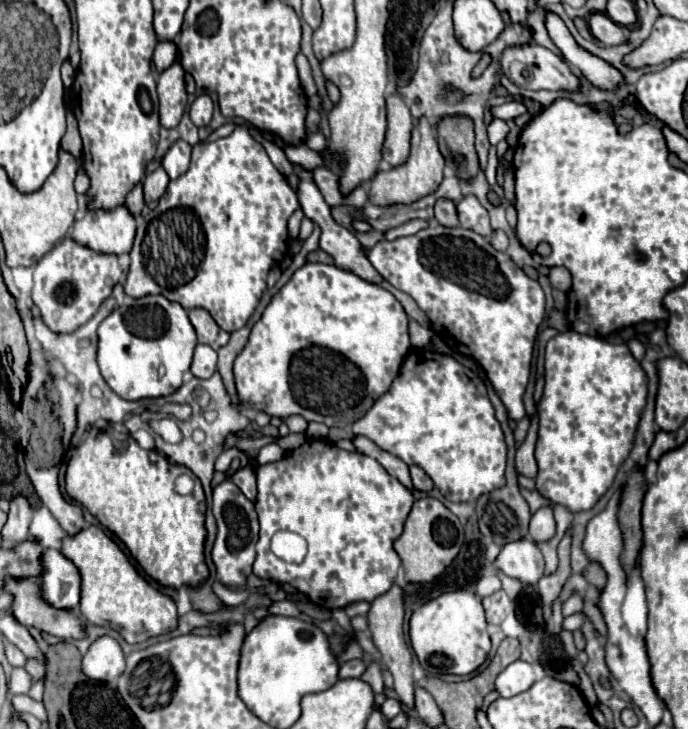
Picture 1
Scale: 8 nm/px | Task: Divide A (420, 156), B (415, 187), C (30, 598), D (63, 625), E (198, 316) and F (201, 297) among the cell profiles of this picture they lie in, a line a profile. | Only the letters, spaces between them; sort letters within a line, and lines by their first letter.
A B
C D
E
F

